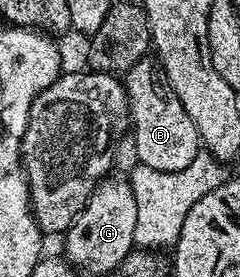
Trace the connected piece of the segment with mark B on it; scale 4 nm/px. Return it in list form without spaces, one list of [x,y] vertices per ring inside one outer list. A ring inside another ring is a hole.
[[[149,60],[136,62],[123,76],[125,94],[129,98],[129,117],[131,133],[135,140],[135,152],[139,152],[140,165],[155,168],[159,172],[179,172],[187,168],[187,164],[191,164],[191,160],[195,160],[197,155],[202,153],[201,137],[195,128],[195,120],[187,116],[187,112],[177,101],[167,97],[159,81],[158,71],[154,63],[150,62]]]

